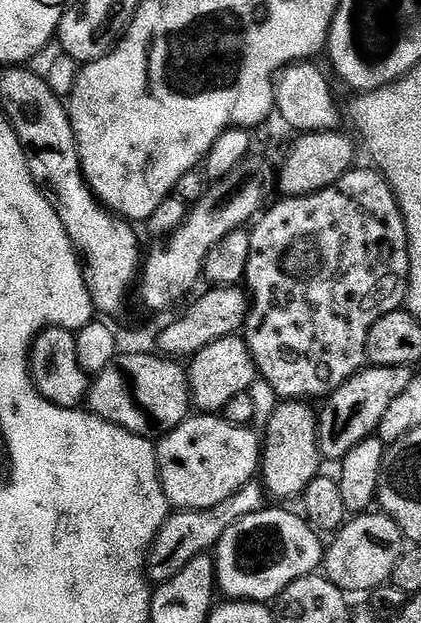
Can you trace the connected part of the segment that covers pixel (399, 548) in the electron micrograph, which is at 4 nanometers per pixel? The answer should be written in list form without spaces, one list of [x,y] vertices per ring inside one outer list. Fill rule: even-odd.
[[[364,512],[344,522],[330,539],[325,550],[325,577],[344,592],[375,590],[382,582],[390,583],[393,568],[404,549],[403,531],[392,518],[382,512]]]

